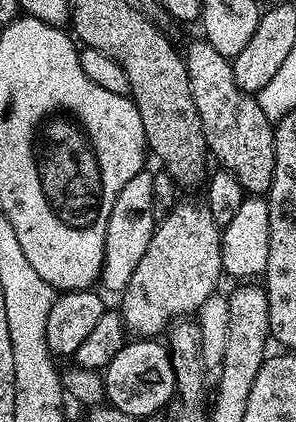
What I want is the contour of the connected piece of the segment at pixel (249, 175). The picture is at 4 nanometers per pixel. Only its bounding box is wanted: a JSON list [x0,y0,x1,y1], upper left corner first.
[183,38,275,198]

